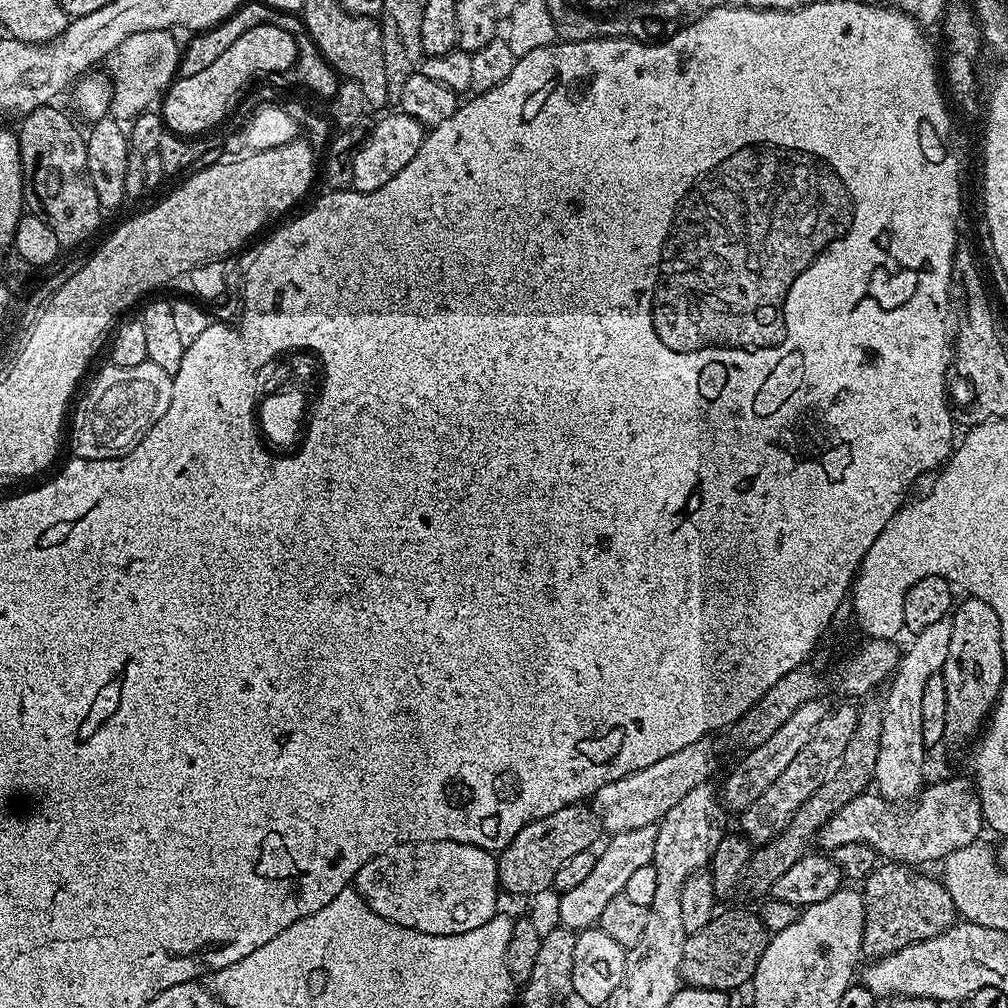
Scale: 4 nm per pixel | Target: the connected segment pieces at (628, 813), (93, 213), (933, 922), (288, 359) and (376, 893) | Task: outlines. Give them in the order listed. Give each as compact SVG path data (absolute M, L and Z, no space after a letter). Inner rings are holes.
M708 738L699 740L682 750L676 751L675 754L669 754L667 758L658 758L658 762L646 766L646 770L634 770L614 782L606 782L606 786L602 786L602 790L598 790L594 797L594 808L600 817L601 829L605 833L615 834L626 830L636 830L650 824L659 824L662 817L679 800L686 798L686 794L690 790L694 790L694 786L702 786L713 779L711 776L716 772L716 748L711 744L712 742Z
M56 107L36 108L19 121L20 161L24 167L25 205L35 215L41 216L46 226L50 226L50 230L54 230L61 249L68 250L75 244L90 239L99 230L102 209L98 202L98 194L94 194L94 182L90 182L90 174L86 166L85 133L76 129L77 121L71 115L68 117L62 109Z
M884 862L864 877L864 929L860 950L865 957L889 956L915 940L934 938L957 923L956 907L943 883L916 872L919 871L902 863Z
M288 344L288 348L276 348L260 368L256 368L256 376L252 376L252 424L254 434L258 438L262 450L270 458L279 460L296 460L304 453L308 444L308 435L312 432L312 420L316 420L316 412L320 408L320 400L324 400L324 391L328 389L328 363L325 362L320 348L312 348L312 344Z
M453 840L395 844L358 870L354 887L374 914L398 926L435 936L462 934L497 915L496 895L502 889L496 861L484 848Z

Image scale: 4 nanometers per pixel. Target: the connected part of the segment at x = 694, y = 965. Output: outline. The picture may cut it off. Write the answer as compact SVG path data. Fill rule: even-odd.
M728 908L717 911L702 930L691 933L688 939L684 941L682 950L682 962L680 963L680 979L687 987L705 988L706 990L718 990L719 992L731 993L732 988L740 988L749 983L752 975L756 973L758 962L766 950L770 933L765 928L755 911L747 912L744 908Z

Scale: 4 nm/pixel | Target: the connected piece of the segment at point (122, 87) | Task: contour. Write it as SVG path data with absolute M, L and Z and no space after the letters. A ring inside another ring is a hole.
M164 29L162 31L140 31L138 34L131 35L126 42L122 43L115 49L115 51L109 56L106 67L108 67L107 73L112 84L112 101L109 104L110 114L115 117L116 120L121 122L130 122L137 118L141 113L147 111L153 104L151 104L155 99L156 101L164 94L165 90L171 84L172 80L175 79L177 70L179 69L179 53L180 44L176 42L175 36L169 29Z

